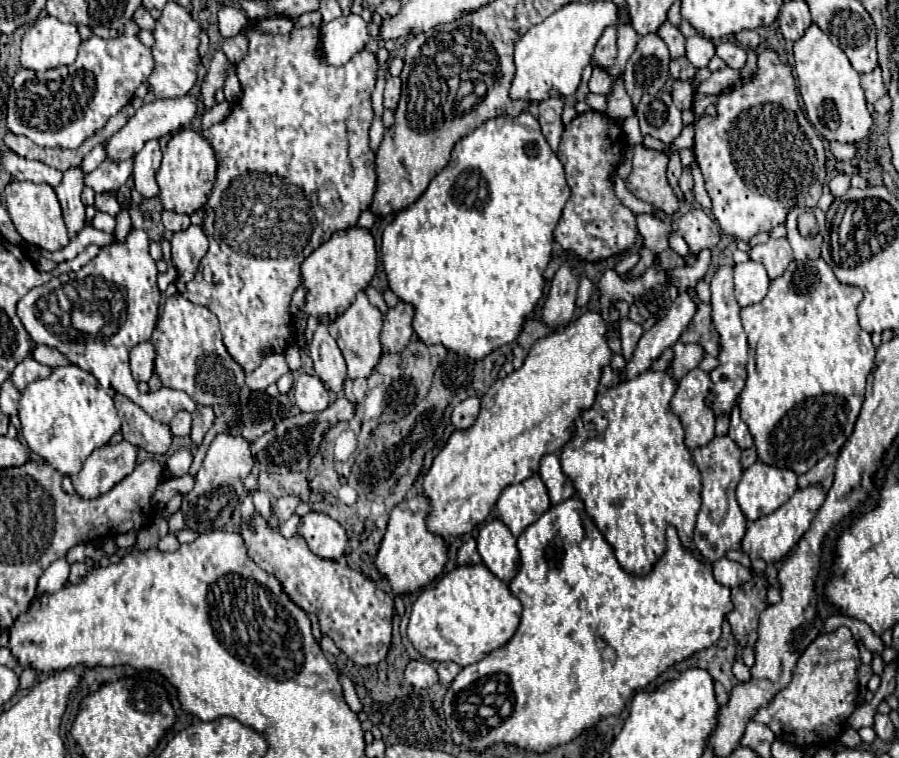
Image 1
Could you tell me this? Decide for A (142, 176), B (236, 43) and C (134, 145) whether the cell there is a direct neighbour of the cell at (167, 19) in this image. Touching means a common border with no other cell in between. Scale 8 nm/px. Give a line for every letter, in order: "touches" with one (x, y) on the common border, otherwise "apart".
A: apart
B: apart
C: touches (173, 98)

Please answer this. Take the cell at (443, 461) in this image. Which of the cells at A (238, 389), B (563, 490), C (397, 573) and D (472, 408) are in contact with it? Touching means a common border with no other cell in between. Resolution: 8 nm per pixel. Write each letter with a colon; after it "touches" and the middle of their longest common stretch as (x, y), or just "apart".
A: apart
B: touches (541, 458)
C: touches (426, 517)
D: touches (476, 417)

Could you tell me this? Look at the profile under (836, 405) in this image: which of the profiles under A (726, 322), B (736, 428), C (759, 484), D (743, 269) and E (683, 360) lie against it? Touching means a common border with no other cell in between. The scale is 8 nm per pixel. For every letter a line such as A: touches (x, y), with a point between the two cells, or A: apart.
A: touches (747, 353)
B: touches (746, 425)
C: touches (778, 467)
D: touches (762, 299)
E: apart

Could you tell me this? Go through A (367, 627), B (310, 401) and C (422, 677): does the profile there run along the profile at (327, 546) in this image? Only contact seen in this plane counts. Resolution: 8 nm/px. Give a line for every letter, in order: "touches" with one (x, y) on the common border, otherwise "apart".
A: touches (317, 554)
B: apart
C: apart

